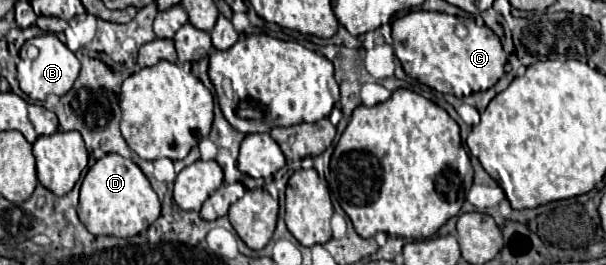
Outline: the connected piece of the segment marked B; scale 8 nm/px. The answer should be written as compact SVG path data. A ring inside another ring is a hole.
M45 33L45 35L29 39L23 45L23 49L19 51L19 57L21 57L21 61L17 65L17 71L19 71L17 81L19 81L21 91L25 95L29 95L33 101L45 101L47 95L59 95L59 97L65 95L73 87L73 83L79 75L79 59L53 33ZM29 45L35 45L39 49L39 55L35 59L27 57L27 47Z

